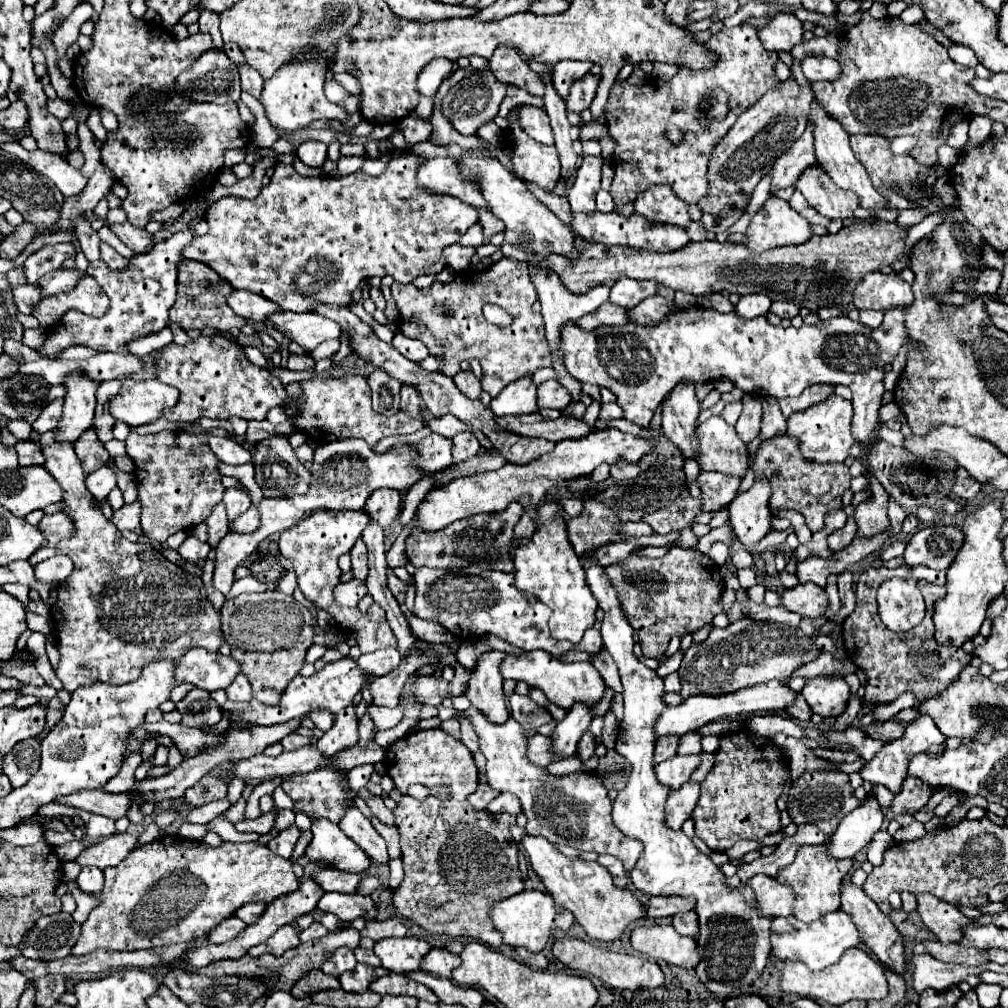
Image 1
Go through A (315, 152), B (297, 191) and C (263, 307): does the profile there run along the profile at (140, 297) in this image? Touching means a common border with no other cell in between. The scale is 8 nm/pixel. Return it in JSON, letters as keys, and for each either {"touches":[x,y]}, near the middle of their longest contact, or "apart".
{"A":"apart","B":{"touches":[185,245]},"C":"apart"}

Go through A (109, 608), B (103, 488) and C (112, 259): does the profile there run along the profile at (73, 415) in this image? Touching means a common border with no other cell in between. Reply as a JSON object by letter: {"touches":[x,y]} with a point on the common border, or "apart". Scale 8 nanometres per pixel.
{"A":{"touches":[64,443]},"B":"apart","C":"apart"}

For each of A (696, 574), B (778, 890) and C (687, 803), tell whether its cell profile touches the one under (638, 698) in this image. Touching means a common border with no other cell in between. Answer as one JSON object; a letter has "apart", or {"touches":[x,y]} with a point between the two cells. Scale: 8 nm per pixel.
{"A":{"touches":[619,599]},"B":{"touches":[756,905]},"C":{"touches":[664,816]}}

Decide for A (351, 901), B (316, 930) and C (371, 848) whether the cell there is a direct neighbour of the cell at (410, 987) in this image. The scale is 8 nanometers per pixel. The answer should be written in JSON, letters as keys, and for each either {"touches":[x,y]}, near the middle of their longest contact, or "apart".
{"A":"apart","B":"apart","C":"apart"}

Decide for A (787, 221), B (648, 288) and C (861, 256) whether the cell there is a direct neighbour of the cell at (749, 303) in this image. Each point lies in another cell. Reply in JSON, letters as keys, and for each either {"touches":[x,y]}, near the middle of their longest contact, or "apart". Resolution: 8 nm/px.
{"A":"apart","B":"apart","C":{"touches":[758,292]}}

